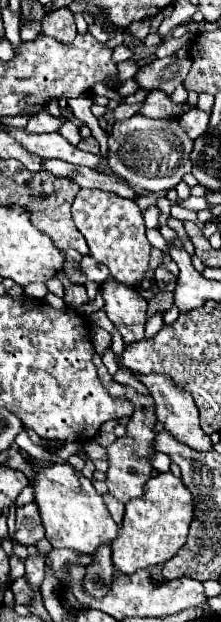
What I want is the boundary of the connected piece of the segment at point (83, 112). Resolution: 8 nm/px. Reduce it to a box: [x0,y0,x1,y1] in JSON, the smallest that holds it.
[67,96,108,158]

